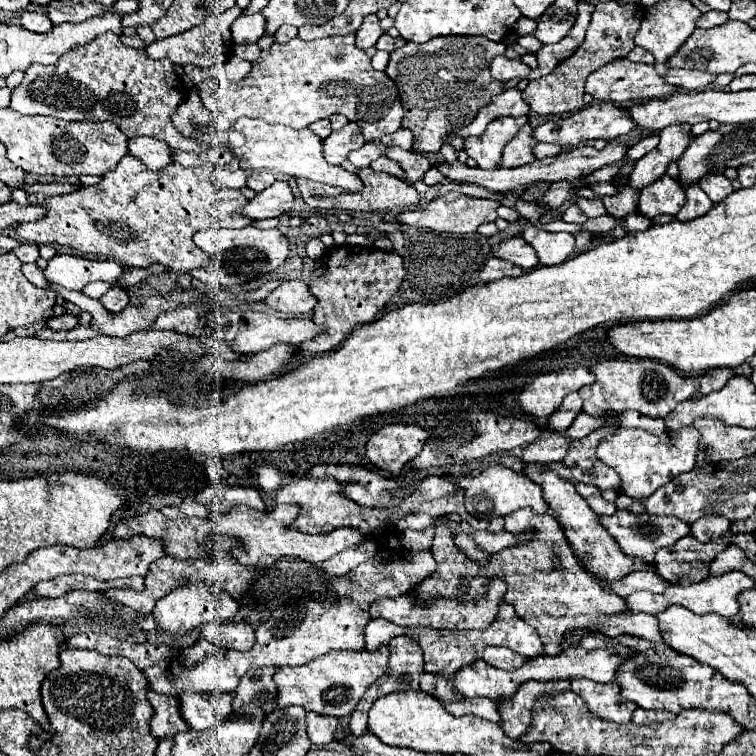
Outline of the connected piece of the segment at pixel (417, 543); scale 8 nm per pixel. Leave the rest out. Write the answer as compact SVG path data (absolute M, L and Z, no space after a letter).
M433 525L425 531L407 529L401 533L401 543L403 543L403 547L413 549L413 551L421 551L421 549L425 551L425 549L431 549L431 545L433 545L433 533L435 533Z

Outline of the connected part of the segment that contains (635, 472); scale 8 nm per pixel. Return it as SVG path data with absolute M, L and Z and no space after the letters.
M683 427L681 431L663 433L659 437L641 429L619 429L597 447L597 457L613 467L621 477L621 491L635 499L645 499L655 493L657 487L669 483L673 477L693 469L697 457L699 433L695 427Z

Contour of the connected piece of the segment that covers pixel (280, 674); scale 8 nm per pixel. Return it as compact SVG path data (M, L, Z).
M383 645L377 653L371 653L367 649L331 651L299 667L277 669L273 675L277 687L275 703L281 707L301 705L305 707L305 711L315 711L319 715L347 717L353 713L355 705L361 701L369 685L375 683L375 679L379 679L387 671L387 657L389 657L389 647Z

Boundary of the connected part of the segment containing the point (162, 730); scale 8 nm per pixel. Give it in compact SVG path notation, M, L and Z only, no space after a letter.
M151 689L147 693L147 699L155 709L155 715L151 719L153 737L163 741L163 739L171 739L179 731L179 727L181 727L181 731L189 729L189 725L181 719L177 699L169 699L167 695L157 695Z

